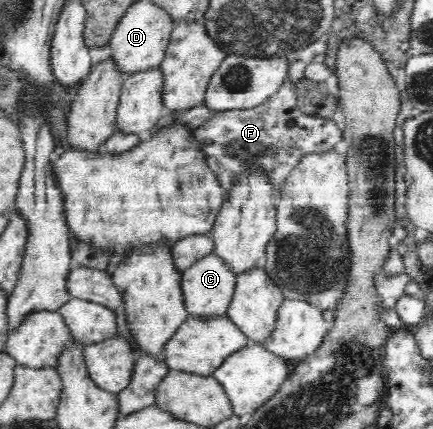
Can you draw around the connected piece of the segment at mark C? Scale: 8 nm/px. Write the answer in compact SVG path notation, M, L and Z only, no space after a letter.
M214 252L194 262L183 271L183 295L188 312L195 316L225 314L235 296L237 276L232 266Z

